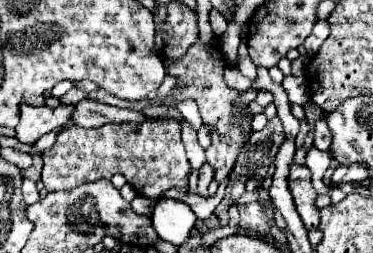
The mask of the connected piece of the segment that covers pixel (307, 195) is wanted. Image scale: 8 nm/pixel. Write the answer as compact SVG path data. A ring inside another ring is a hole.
M291 166L291 176L289 176L289 190L295 198L297 212L305 224L307 230L317 230L319 228L319 208L315 206L317 192L311 184L311 172L307 166Z

